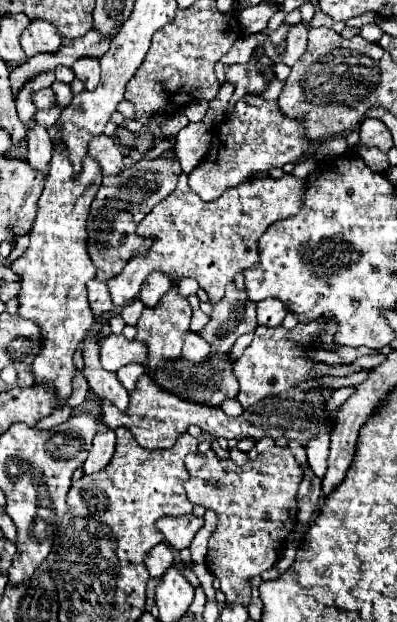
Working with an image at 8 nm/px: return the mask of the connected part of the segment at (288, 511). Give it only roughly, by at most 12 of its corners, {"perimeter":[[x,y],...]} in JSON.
{"perimeter":[[273,446],[237,466],[189,454],[185,494],[217,514],[205,564],[229,604],[273,568],[303,470]]}

